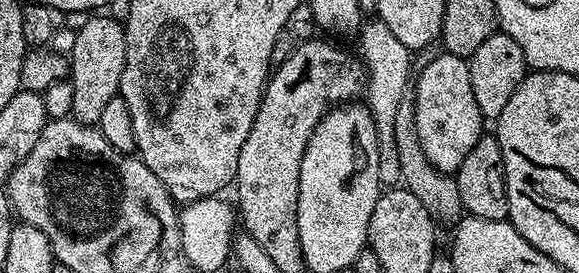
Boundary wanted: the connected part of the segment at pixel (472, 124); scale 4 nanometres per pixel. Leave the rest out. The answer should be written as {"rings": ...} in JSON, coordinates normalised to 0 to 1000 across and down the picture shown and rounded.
{"rings":[[[758,190],[758,209],[750,209],[729,253],[729,271],[720,271],[712,311],[712,366],[718,392],[718,465],[722,505],[729,527],[732,568],[762,634],[789,637],[794,597],[808,571],[808,553],[822,538],[822,524],[836,495],[836,432],[829,392],[822,392],[822,348],[815,348],[815,289],[812,245],[803,209],[789,209],[786,194]]]}

